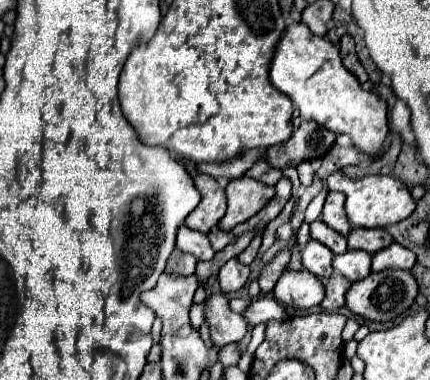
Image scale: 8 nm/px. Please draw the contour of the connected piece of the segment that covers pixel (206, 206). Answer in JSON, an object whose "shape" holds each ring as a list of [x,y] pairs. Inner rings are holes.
{"shape":[[[196,174],[194,186],[200,192],[200,204],[186,216],[184,224],[198,232],[208,232],[218,224],[218,220],[226,212],[226,196],[224,190],[218,186],[216,178],[208,174]]]}

